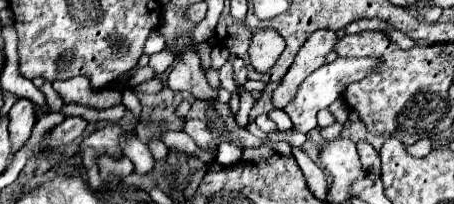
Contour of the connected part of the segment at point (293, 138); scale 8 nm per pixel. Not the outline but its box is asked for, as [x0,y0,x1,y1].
[268,129,306,147]

